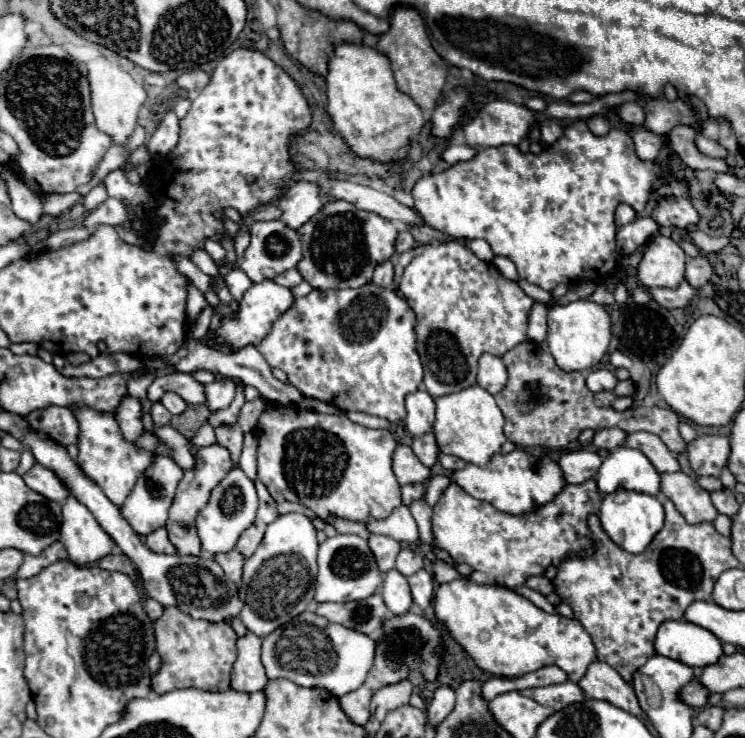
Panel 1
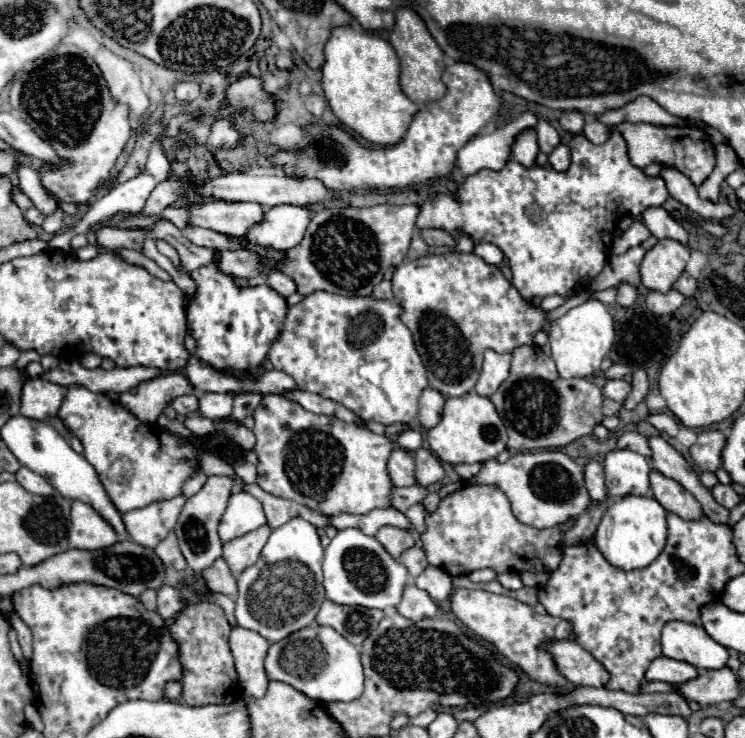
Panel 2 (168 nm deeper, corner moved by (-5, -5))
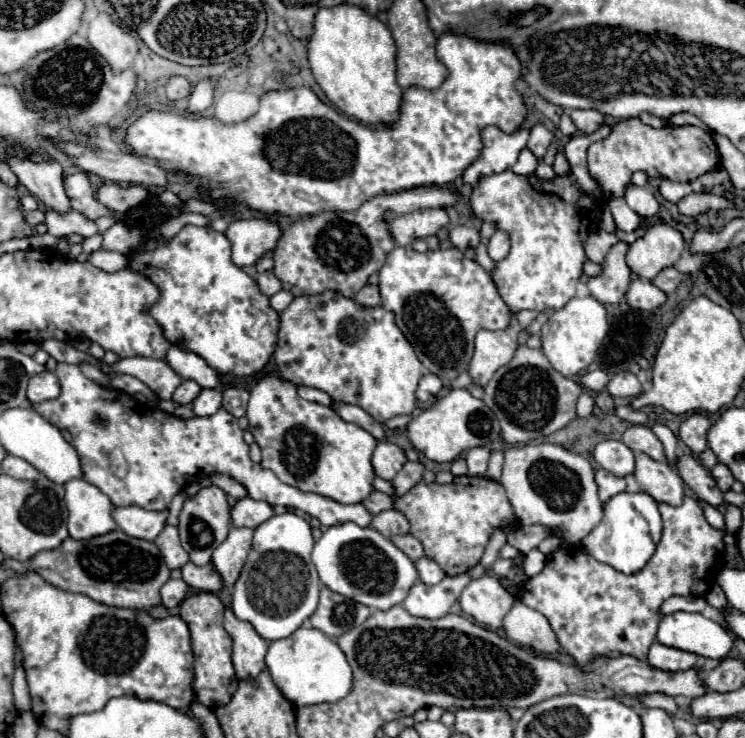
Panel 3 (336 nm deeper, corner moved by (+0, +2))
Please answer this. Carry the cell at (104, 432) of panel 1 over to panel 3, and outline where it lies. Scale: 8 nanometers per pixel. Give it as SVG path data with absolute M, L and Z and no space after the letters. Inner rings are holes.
M60 363L54 373L62 385L60 397L32 405L32 409L36 409L58 429L66 429L72 435L72 445L78 451L82 463L84 481L92 483L104 495L108 495L114 507L138 505L144 509L166 509L172 497L186 485L208 477L210 473L224 473L242 483L252 499L266 501L272 507L284 505L288 509L300 509L328 527L348 521L360 527L368 527L372 521L372 513L368 513L362 503L342 505L316 493L304 493L296 487L284 485L272 471L262 469L258 463L254 463L248 455L248 445L242 439L238 419L232 417L226 409L218 409L210 417L178 419L160 409L146 411L146 407L128 393L96 385L82 375L78 365ZM110 458L117 468L126 463L126 469L118 469L116 475L110 467Z

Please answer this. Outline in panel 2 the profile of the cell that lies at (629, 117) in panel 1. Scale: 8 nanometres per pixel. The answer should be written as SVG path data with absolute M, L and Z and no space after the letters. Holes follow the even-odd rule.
M623 122L617 126L617 130L627 140L627 154L629 154L631 164L641 170L649 164L671 166L683 172L695 186L701 186L703 180L715 168L715 146L701 128L695 128L695 126L661 128L661 126L653 126L645 122Z

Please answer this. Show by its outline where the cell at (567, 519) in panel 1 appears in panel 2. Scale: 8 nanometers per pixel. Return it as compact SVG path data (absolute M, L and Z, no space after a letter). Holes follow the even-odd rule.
M467 484L461 490L445 496L435 512L425 514L425 532L421 534L423 550L427 554L427 560L435 568L443 568L451 576L463 576L479 568L493 568L495 572L521 572L521 570L531 570L531 572L553 572L559 562L561 562L561 536L563 532L573 524L563 524L555 526L549 530L533 530L529 526L523 526L511 512L509 508L509 498L497 488L497 486L487 486L487 484Z

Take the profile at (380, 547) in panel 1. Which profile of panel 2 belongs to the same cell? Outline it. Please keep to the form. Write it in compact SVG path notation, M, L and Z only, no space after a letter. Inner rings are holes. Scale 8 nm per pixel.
M385 526L381 528L375 538L387 548L387 552L393 556L393 558L399 558L407 548L411 548L415 544L413 536L409 530L403 530L403 528L395 528L395 526Z

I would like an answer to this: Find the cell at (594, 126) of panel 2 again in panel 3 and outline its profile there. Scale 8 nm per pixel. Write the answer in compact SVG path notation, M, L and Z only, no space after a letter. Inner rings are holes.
M576 109L576 111L570 111L570 117L572 117L574 125L578 127L578 131L582 131L586 135L598 131L600 125L604 123L604 115L598 113L598 111L594 111L594 109L586 109L586 111Z

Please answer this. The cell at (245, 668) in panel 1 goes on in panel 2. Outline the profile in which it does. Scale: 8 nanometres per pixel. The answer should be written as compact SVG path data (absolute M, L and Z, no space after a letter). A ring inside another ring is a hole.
M235 626L229 636L229 646L235 658L239 686L243 688L245 696L261 698L267 692L267 684L269 684L269 678L263 668L269 642L253 630Z

